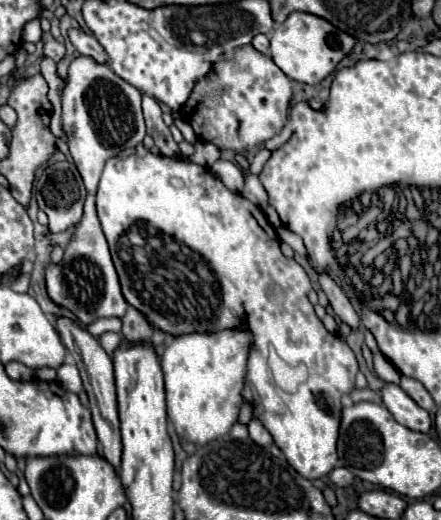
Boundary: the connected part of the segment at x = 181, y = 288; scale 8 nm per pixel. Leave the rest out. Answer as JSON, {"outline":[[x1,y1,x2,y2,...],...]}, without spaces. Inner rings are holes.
{"outline":[[154,153,108,159,96,191,96,209,120,277,122,293,154,327,170,335,194,331,214,333,240,325,244,311,250,311,248,327,254,333,254,345,242,395,254,403,254,415,270,431,286,461,304,479,314,481,328,475,338,461,336,439,342,411,340,399,354,389,358,361,346,341,328,333,316,317,308,301,308,291,312,287,306,271,294,259,282,255,280,239,268,219,264,225,262,211,246,197,232,193,210,169],[271,350,283,360,282,367,306,365,304,381,294,393,278,389,271,369,273,358,269,359]]}

